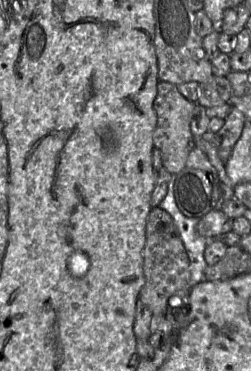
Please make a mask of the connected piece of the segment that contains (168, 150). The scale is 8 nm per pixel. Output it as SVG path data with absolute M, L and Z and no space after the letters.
M159 81L154 99L156 126L153 134L153 145L160 150L164 167L171 174L177 174L186 167L186 161L194 146L194 135L191 131L191 119L196 103L187 100L178 87L167 81Z

